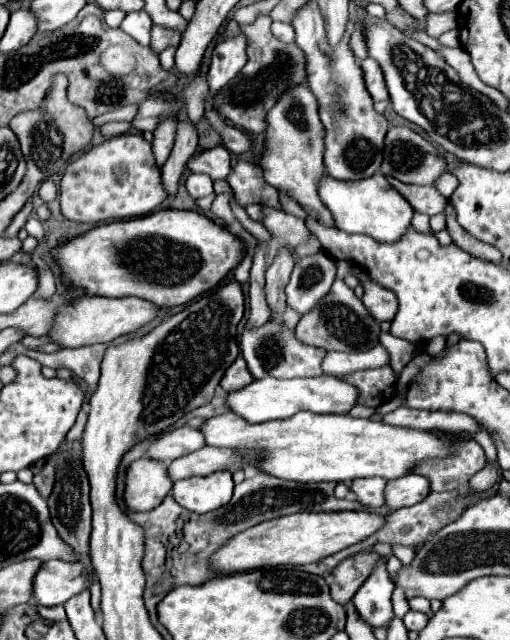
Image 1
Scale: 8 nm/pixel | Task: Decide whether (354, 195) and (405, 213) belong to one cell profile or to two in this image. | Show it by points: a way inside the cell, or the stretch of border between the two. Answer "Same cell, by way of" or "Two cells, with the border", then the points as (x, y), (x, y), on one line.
Same cell, by way of (359, 208)

